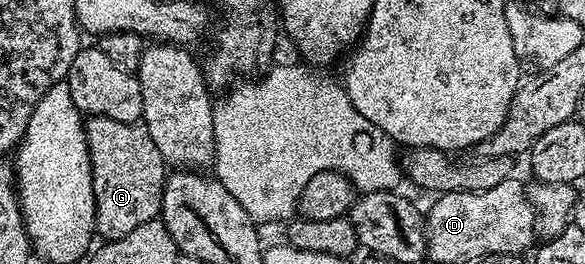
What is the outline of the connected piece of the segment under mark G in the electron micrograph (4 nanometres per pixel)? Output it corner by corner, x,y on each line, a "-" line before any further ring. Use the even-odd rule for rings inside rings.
107,117
85,118
86,142
90,148
90,170
94,188
94,227
103,242
124,239
140,223
155,220
162,212
162,196
168,176
165,159
156,151
146,126

